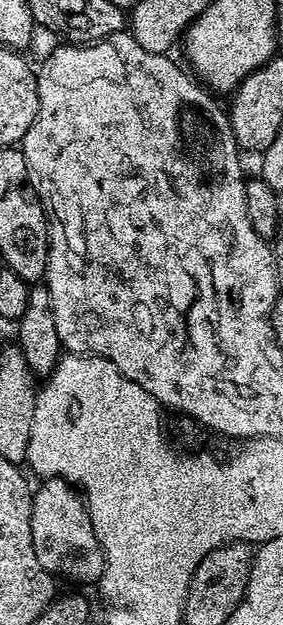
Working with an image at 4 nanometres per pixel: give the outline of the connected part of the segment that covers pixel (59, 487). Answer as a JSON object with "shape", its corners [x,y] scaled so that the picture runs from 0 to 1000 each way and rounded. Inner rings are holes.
{"shape":[[[173,763],[145,774],[124,786],[113,816],[120,890],[180,920],[343,933],[364,915],[367,886],[325,848],[318,822],[293,795],[258,776],[205,763]]]}

